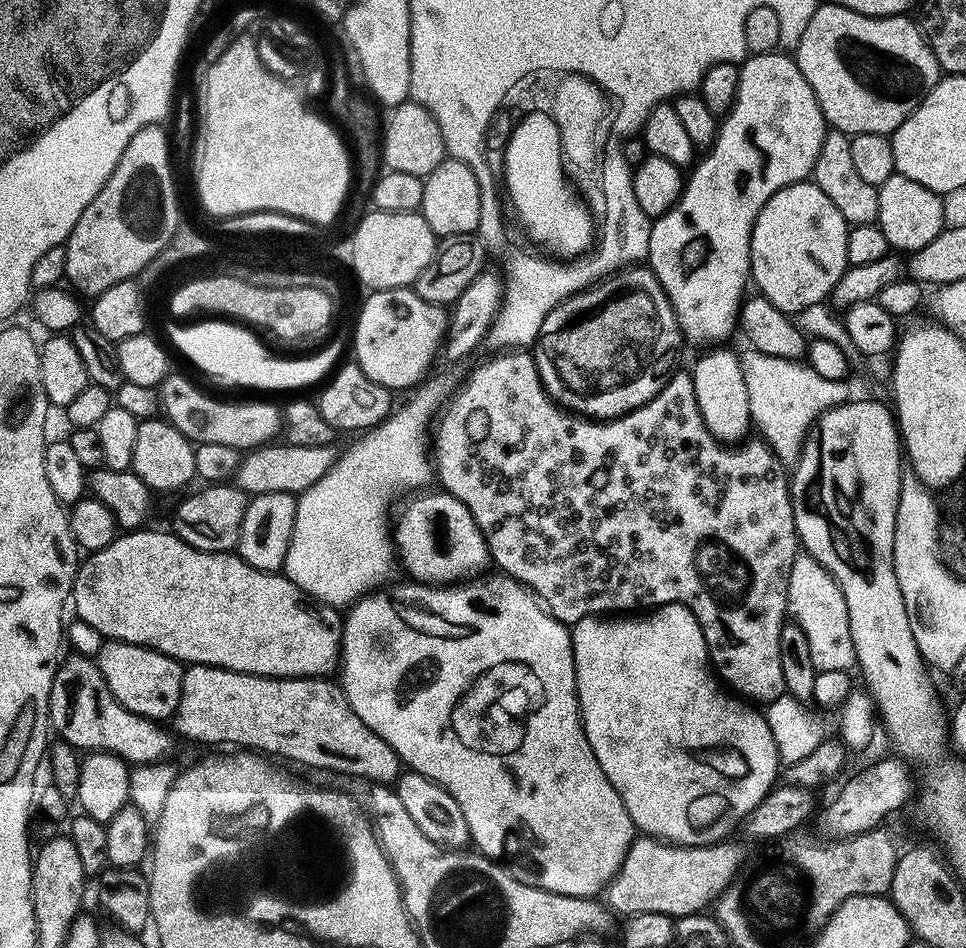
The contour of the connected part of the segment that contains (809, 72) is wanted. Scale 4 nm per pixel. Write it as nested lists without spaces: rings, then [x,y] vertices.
[[[834,2],[821,3],[810,18],[799,29],[802,40],[797,45],[794,59],[806,82],[814,90],[818,106],[825,121],[837,132],[858,134],[882,134],[888,136],[896,131],[905,120],[934,90],[942,78],[940,63],[932,48],[924,39],[915,19],[907,20],[907,15],[867,16],[838,6]]]

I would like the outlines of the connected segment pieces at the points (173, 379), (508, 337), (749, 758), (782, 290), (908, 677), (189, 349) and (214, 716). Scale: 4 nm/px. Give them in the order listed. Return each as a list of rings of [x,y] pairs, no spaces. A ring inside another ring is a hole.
[[[169,374],[158,385],[158,404],[163,419],[196,444],[222,442],[241,450],[259,448],[275,441],[282,432],[282,412],[279,407],[264,400],[248,400],[245,404],[231,404],[228,400],[215,400],[200,388],[195,388],[184,376]]]
[[[615,137],[604,140],[604,148],[612,148],[612,152],[608,152],[608,168],[604,168],[604,184],[608,200],[615,207],[608,215],[608,224],[598,228],[598,235],[590,252],[592,260],[577,258],[561,262],[556,258],[547,260],[544,256],[527,256],[520,248],[510,249],[504,256],[500,311],[488,331],[487,347],[492,347],[492,350],[524,350],[535,345],[540,337],[542,322],[546,314],[554,310],[554,306],[558,306],[575,292],[592,287],[621,268],[647,261],[653,217],[632,206],[636,202],[632,189],[633,169],[624,161],[623,145],[623,140]]]
[[[662,604],[659,608],[633,615],[631,618],[587,616],[577,624],[571,625],[570,631],[576,671],[576,697],[580,703],[580,720],[584,724],[584,733],[590,742],[590,750],[594,750],[594,758],[598,758],[598,766],[602,766],[602,774],[606,774],[606,778],[610,778],[610,786],[618,790],[633,825],[641,833],[669,844],[679,844],[681,848],[727,841],[731,837],[728,835],[735,828],[737,831],[748,819],[749,814],[766,798],[766,794],[772,791],[777,783],[782,763],[775,746],[774,734],[771,733],[771,728],[765,720],[765,713],[760,710],[755,712],[752,709],[755,707],[751,703],[729,694],[714,675],[700,623],[694,618],[692,611],[681,604]]]
[[[815,182],[788,184],[778,190],[762,206],[752,227],[752,271],[754,284],[760,287],[759,295],[768,300],[780,312],[797,314],[815,303],[825,303],[831,297],[834,286],[849,268],[846,254],[846,238],[849,224],[834,207],[834,202],[818,190]]]
[[[879,399],[856,400],[846,404],[839,404],[838,407],[825,412],[816,421],[808,437],[804,439],[804,449],[800,452],[800,457],[794,462],[796,469],[790,472],[790,487],[792,490],[792,509],[794,510],[794,522],[796,523],[796,534],[803,551],[809,556],[813,556],[821,566],[827,570],[838,582],[842,594],[846,598],[846,610],[850,614],[850,638],[854,638],[854,650],[856,651],[856,664],[864,671],[864,680],[868,683],[866,692],[871,697],[875,711],[879,719],[884,719],[884,728],[888,731],[888,736],[892,739],[892,744],[897,748],[899,755],[905,761],[912,760],[940,760],[944,756],[944,744],[946,748],[946,712],[940,709],[940,700],[936,697],[936,692],[932,689],[932,684],[928,681],[929,669],[926,667],[925,660],[920,656],[918,646],[915,644],[914,634],[911,630],[911,622],[908,617],[909,603],[904,600],[903,594],[898,586],[898,577],[894,570],[894,528],[895,512],[898,510],[899,486],[902,473],[902,441],[900,429],[891,407]]]
[[[208,318],[205,321],[205,324],[185,323],[188,324],[185,328],[180,325],[183,323],[176,322],[169,330],[168,336],[176,343],[177,350],[194,367],[201,368],[206,375],[217,376],[228,384],[237,384],[240,388],[269,388],[270,391],[276,392],[279,388],[304,388],[307,384],[316,383],[319,385],[337,367],[341,359],[339,346],[328,344],[313,356],[283,360],[280,356],[271,356],[268,353],[267,346],[256,337],[259,335],[255,331],[220,318]]]
[[[194,664],[184,668],[174,732],[177,737],[185,736],[200,744],[236,744],[232,746],[255,750],[269,757],[285,756],[308,768],[325,768],[328,772],[365,776],[373,780],[371,783],[376,786],[391,785],[402,772],[399,756],[377,732],[372,732],[370,726],[362,722],[362,718],[358,718],[358,714],[354,714],[343,687],[332,682],[328,678],[282,680],[279,676],[255,676],[225,668],[212,668],[209,664]]]

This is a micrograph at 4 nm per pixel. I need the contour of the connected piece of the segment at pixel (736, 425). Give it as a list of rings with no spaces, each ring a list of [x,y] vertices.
[[[724,346],[705,352],[708,353],[693,368],[690,368],[690,375],[694,382],[694,398],[698,402],[702,422],[706,422],[706,430],[710,430],[712,437],[721,444],[735,446],[749,435],[753,427],[740,357],[736,352],[727,352]]]

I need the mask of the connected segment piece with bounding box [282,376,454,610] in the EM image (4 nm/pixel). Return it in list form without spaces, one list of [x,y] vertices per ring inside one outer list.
[[[448,376],[431,380],[421,383],[412,394],[414,396],[402,408],[397,407],[387,420],[377,424],[375,428],[367,429],[357,439],[361,439],[357,444],[352,445],[346,452],[341,451],[331,470],[322,474],[322,478],[318,478],[314,486],[299,493],[292,541],[290,550],[286,550],[286,562],[282,572],[313,601],[321,605],[332,604],[328,606],[344,610],[355,604],[361,596],[377,591],[393,579],[392,571],[397,571],[398,557],[394,536],[390,531],[390,516],[388,520],[392,496],[398,495],[399,492],[424,490],[431,485],[428,483],[433,483],[434,464],[430,459],[430,440],[424,435],[427,432],[429,435],[434,417],[441,411],[446,397],[454,388],[454,383],[452,384]]]

